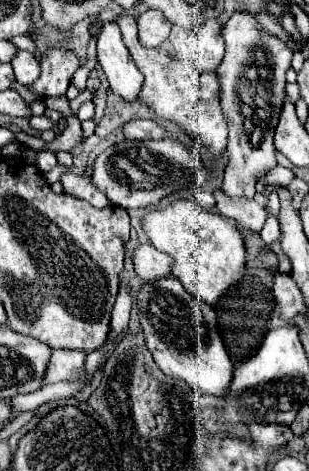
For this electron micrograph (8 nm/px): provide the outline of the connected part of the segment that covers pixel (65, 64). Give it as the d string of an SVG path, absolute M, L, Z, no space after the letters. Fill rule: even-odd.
M51 48L41 60L41 76L29 88L45 96L63 96L77 68L79 58L73 52Z

